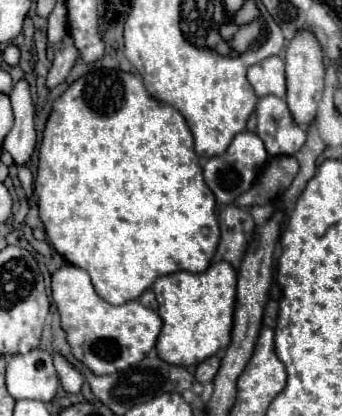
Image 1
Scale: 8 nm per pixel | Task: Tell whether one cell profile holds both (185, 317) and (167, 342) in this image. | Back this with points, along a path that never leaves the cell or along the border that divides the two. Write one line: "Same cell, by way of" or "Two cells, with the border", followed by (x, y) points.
Same cell, by way of (179, 332)

